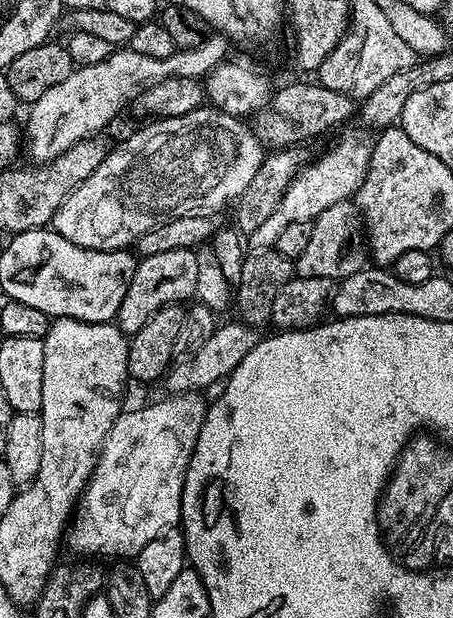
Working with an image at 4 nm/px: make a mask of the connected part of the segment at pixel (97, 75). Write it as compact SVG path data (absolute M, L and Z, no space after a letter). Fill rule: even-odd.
M215 32L205 44L175 50L173 56L161 60L141 56L141 52L129 48L115 48L105 60L101 60L101 64L76 66L63 83L47 89L41 100L30 103L27 130L25 126L25 154L35 164L51 162L61 156L61 152L73 148L73 144L102 135L103 129L122 112L126 102L128 105L146 86L156 86L170 78L206 79L208 72L228 57L227 46L228 39Z

